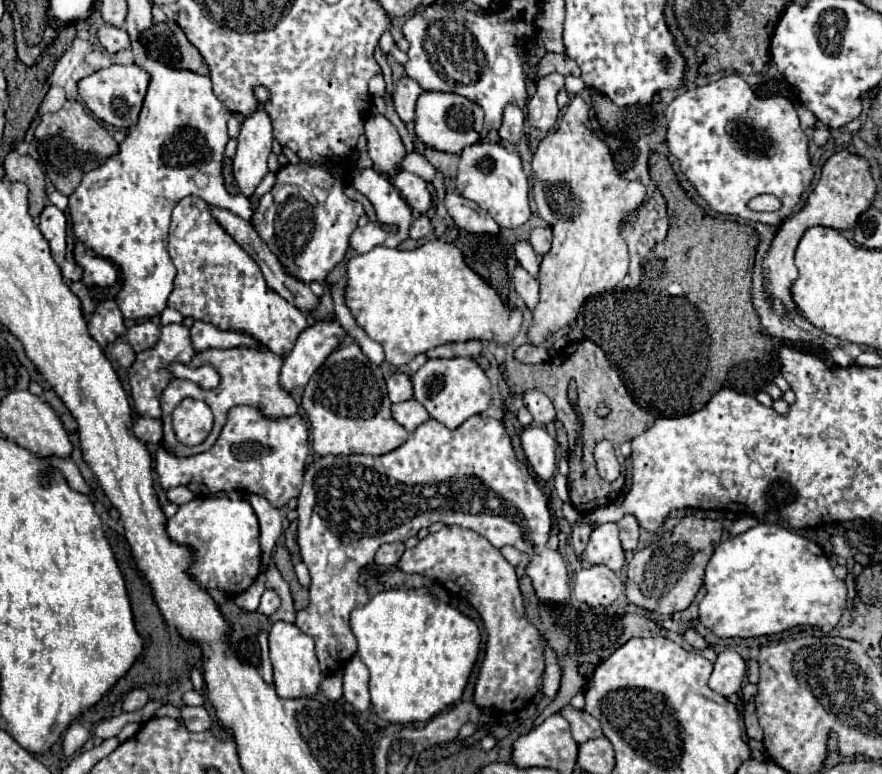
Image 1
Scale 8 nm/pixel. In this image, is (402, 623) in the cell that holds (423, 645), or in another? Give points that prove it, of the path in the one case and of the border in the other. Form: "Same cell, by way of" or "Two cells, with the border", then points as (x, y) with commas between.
Same cell, by way of (401, 651)

